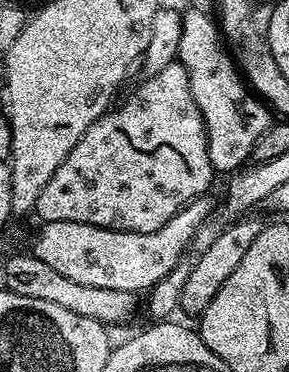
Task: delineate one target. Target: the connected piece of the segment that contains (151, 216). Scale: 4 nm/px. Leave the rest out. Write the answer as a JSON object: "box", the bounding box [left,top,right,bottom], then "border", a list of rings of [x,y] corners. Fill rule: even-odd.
{"box":[36,60,216,232],"border":[[[176,60],[143,83],[123,106],[115,105],[96,119],[88,132],[80,136],[76,148],[68,152],[64,164],[52,172],[52,180],[48,180],[40,192],[36,211],[42,222],[72,220],[76,224],[96,224],[96,228],[156,232],[156,228],[168,224],[180,208],[207,193],[216,172],[208,160],[204,120],[192,96],[188,72]]]}

